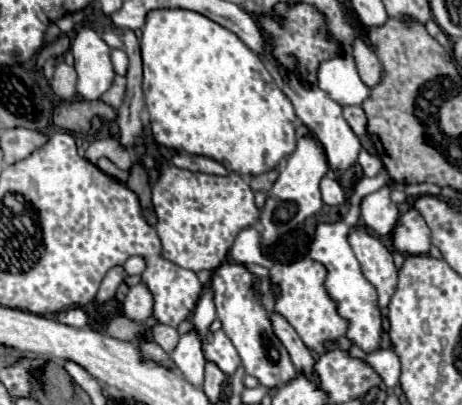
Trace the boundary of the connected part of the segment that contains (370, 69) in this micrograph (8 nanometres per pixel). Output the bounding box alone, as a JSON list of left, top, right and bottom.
[353,36,381,86]

